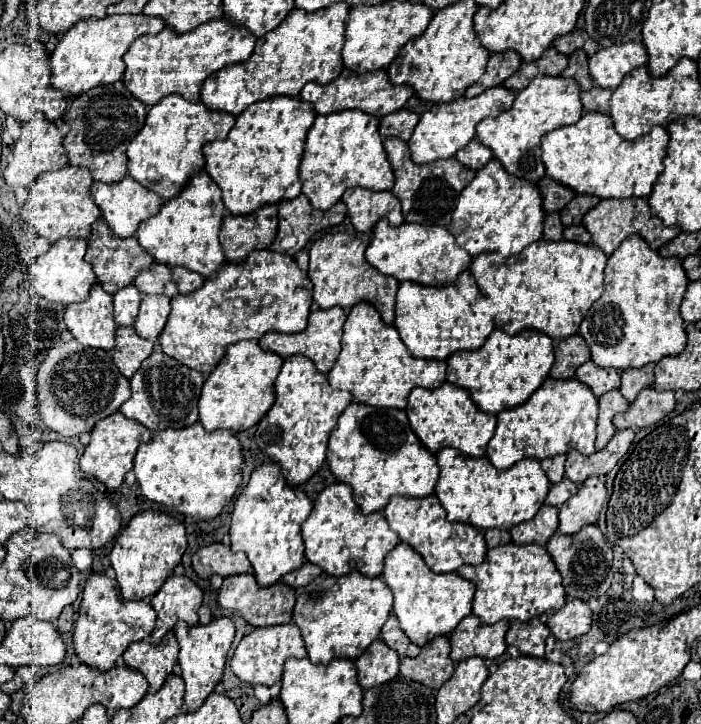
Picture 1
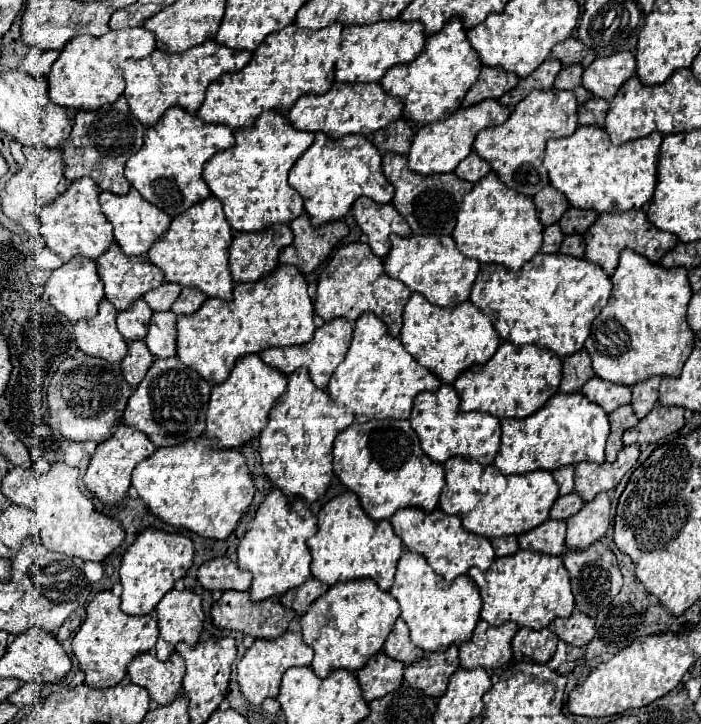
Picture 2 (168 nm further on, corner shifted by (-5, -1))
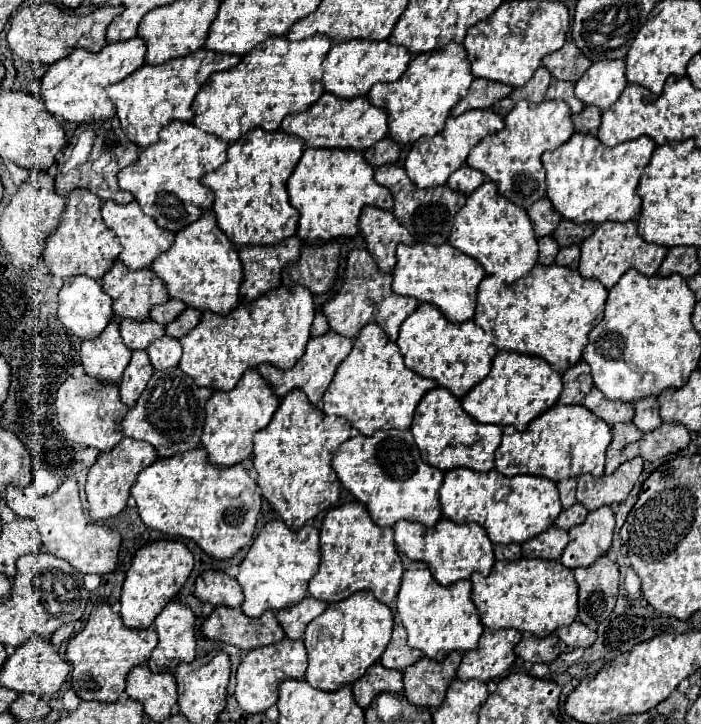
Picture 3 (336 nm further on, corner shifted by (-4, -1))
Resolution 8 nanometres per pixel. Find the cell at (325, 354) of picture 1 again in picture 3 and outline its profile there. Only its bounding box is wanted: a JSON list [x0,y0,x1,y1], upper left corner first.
[258,332,352,406]

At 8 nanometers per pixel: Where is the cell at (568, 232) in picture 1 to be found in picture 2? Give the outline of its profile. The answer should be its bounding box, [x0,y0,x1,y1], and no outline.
[561,234,585,258]

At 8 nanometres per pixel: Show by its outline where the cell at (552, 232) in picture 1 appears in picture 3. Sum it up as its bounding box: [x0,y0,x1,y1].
[538,236,560,266]

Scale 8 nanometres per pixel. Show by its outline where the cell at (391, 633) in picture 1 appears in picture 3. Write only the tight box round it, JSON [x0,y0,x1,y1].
[380,616,422,672]

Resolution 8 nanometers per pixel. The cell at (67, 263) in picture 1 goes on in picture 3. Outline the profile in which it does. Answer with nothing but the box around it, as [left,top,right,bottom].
[58,276,114,340]

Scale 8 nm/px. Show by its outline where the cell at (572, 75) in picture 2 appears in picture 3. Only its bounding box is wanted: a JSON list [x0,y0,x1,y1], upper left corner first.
[550,80,584,114]

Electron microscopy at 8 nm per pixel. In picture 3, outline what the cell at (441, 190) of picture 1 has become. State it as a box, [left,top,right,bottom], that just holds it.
[374,164,466,244]

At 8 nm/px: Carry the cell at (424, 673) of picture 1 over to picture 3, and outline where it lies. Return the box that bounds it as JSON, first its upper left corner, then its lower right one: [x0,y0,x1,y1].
[404,652,460,706]

